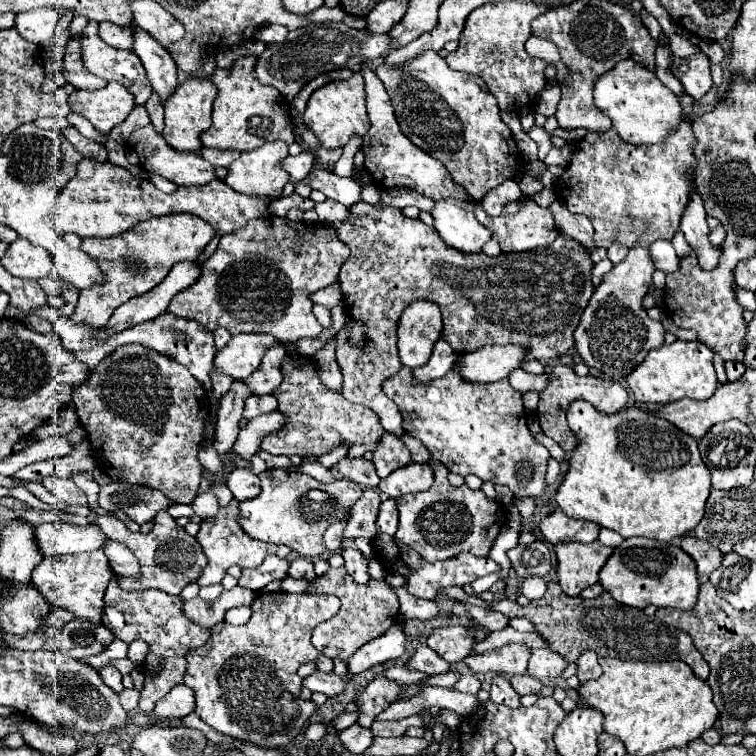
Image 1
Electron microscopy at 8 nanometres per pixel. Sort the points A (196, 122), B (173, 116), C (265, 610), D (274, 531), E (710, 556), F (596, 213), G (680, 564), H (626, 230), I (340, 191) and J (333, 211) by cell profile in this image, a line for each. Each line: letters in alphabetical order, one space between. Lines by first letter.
A B
C
D
E
F H
G
I
J

